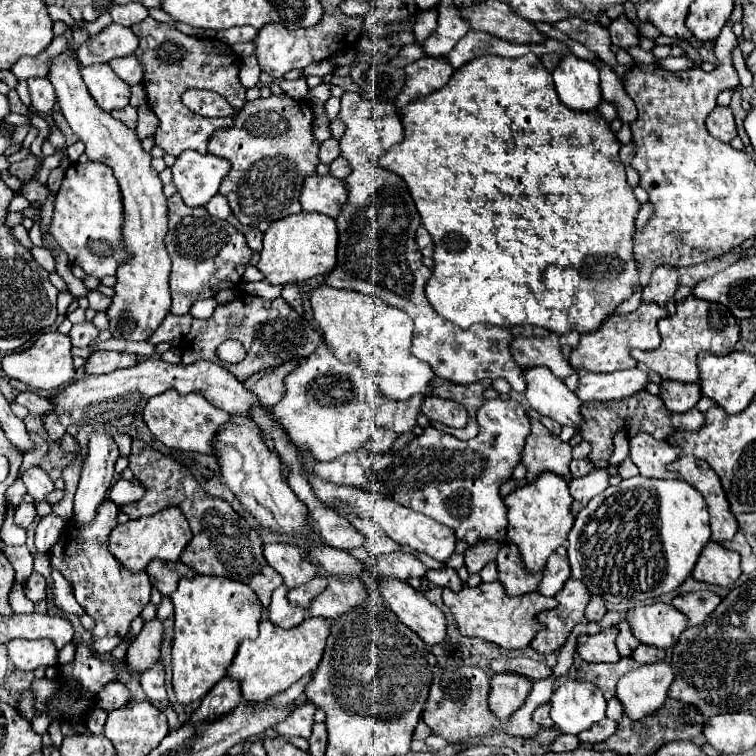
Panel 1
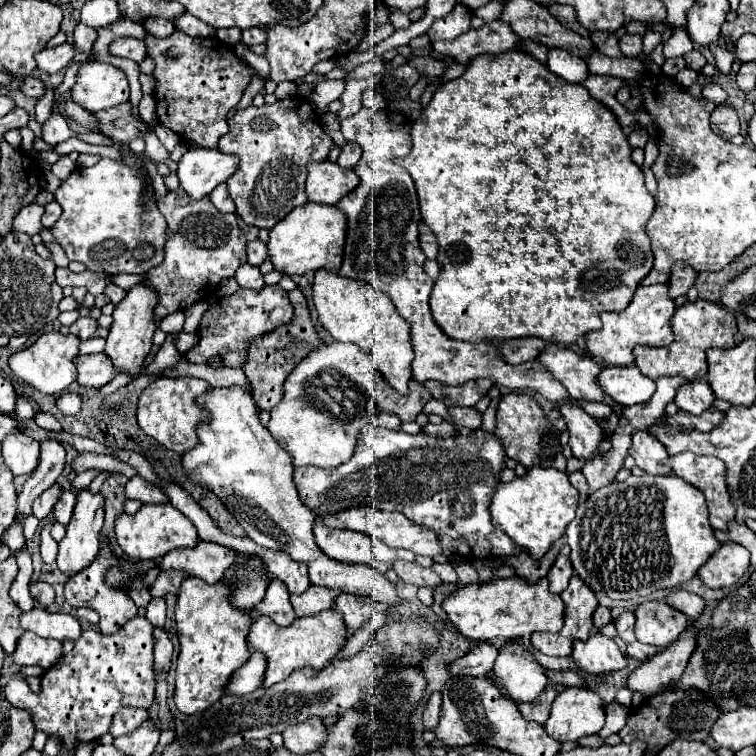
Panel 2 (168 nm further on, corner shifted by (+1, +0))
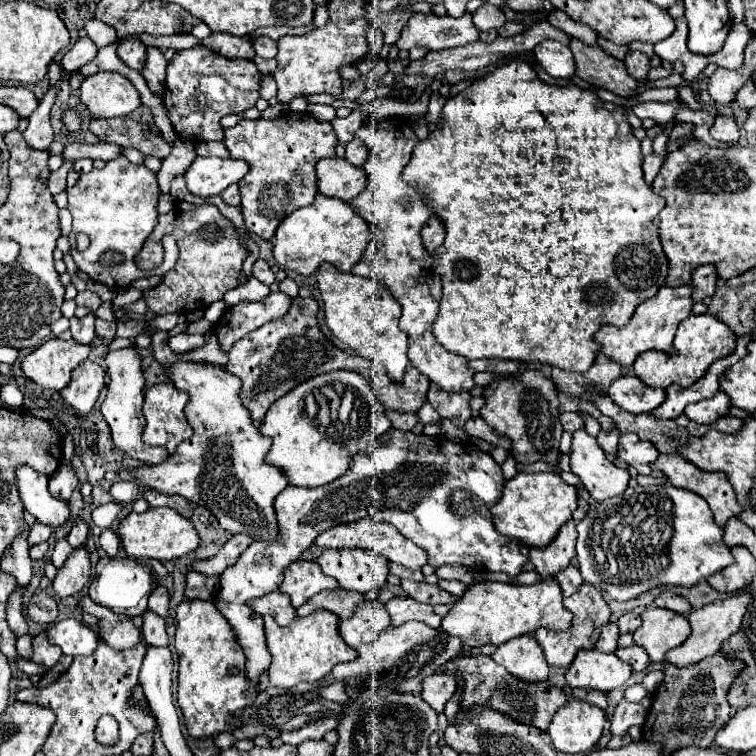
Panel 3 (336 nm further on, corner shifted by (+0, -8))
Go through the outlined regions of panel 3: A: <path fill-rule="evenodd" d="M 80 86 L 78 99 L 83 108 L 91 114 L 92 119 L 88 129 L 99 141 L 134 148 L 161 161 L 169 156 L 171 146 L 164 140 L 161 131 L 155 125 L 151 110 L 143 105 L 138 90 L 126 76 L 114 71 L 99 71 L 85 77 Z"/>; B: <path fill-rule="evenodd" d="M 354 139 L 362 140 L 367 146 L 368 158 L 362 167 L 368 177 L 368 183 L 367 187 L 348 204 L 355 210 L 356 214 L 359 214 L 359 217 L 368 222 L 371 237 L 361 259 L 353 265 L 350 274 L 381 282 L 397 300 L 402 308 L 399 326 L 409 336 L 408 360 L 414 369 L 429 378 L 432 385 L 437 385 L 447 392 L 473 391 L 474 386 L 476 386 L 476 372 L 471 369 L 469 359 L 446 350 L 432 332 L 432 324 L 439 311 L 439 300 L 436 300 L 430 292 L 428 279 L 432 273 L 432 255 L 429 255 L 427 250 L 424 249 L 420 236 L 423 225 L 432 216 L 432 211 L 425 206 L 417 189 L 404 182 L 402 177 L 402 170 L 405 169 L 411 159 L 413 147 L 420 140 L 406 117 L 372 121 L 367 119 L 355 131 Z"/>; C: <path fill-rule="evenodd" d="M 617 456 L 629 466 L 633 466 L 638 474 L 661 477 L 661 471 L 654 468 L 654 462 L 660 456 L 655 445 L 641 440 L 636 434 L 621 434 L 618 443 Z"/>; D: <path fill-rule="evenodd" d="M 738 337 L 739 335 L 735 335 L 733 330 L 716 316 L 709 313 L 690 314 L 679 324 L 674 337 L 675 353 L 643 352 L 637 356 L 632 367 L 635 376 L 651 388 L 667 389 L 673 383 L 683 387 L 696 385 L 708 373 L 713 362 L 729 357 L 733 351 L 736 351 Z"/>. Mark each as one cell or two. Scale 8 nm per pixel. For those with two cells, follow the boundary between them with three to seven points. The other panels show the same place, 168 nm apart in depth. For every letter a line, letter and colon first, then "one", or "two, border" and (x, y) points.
A: two, border (142, 103), (124, 115), (92, 119)
B: one
C: one
D: one

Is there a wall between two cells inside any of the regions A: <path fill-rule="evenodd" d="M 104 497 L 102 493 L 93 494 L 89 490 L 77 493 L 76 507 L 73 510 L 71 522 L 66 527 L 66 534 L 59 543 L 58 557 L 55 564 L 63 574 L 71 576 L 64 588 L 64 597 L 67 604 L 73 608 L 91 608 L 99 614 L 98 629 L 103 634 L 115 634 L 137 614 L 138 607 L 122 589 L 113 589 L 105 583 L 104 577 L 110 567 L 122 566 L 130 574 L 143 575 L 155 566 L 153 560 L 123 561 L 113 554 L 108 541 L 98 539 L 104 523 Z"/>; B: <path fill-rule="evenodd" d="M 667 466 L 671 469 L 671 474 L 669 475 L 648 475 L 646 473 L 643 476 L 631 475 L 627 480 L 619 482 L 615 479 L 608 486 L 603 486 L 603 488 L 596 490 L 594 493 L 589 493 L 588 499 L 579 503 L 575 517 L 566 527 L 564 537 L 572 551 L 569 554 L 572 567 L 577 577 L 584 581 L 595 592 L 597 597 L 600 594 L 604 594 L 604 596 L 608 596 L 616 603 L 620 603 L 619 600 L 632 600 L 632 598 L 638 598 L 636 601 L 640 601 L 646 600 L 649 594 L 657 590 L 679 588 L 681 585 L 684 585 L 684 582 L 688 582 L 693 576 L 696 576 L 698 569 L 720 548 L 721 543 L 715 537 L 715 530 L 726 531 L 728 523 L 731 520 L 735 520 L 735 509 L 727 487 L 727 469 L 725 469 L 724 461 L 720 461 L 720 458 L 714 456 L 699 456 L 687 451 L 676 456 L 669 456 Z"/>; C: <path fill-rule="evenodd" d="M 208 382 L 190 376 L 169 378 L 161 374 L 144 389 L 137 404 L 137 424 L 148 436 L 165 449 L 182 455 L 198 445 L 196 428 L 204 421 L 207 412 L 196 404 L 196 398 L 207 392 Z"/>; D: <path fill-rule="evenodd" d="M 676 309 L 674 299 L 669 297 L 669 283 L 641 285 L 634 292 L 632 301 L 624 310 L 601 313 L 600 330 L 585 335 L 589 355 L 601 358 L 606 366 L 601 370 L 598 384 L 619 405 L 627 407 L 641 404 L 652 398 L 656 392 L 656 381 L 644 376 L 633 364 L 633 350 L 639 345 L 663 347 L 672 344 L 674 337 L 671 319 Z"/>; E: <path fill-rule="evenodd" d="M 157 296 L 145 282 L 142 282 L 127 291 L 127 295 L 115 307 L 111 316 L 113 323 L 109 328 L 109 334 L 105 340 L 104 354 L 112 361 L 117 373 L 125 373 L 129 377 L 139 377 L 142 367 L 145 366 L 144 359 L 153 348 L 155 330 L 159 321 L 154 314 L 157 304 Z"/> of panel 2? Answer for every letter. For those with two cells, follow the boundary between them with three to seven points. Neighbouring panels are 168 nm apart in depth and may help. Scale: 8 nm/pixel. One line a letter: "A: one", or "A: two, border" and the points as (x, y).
A: two, border (101, 541), (96, 557), (83, 569), (71, 576)
B: two, border (671, 474), (683, 478), (703, 494), (708, 513), (707, 521), (715, 529)
C: one
D: two, border (632, 362), (630, 365), (608, 365), (606, 367)
E: one

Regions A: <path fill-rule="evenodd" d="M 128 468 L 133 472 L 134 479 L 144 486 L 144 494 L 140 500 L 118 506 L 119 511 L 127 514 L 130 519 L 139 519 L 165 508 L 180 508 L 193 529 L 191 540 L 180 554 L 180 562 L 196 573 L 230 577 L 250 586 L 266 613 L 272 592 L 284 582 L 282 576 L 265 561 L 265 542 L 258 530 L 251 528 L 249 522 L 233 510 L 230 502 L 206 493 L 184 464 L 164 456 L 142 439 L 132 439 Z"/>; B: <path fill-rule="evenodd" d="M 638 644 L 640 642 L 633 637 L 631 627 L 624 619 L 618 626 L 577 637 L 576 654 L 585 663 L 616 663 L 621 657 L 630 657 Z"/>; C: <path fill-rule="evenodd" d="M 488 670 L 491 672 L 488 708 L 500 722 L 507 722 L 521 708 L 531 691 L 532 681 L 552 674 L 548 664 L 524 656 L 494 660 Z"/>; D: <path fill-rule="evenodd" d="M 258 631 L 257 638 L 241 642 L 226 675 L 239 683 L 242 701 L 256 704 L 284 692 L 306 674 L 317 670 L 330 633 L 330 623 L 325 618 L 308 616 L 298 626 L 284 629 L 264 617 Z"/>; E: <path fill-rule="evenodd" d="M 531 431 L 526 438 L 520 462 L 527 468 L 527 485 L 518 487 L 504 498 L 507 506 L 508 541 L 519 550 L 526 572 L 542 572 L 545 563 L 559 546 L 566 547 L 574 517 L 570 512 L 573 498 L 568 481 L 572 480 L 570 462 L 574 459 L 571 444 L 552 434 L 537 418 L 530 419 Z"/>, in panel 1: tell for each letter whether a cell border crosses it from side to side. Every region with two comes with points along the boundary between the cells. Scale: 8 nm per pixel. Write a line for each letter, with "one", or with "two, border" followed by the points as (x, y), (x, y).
A: one
B: two, border (618, 626), (615, 645), (621, 656)
C: two, border (491, 673), (511, 671), (519, 673), (531, 681)
D: one
E: two, border (567, 481), (556, 473), (544, 471), (531, 483), (527, 484)

